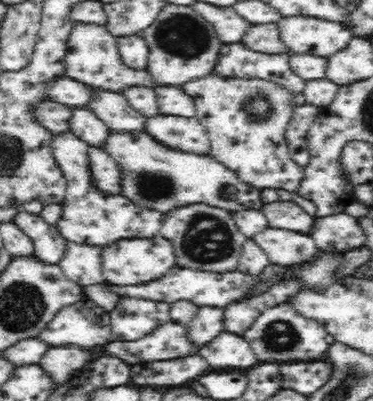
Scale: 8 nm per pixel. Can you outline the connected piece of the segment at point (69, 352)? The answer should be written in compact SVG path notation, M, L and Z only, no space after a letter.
M76 344L52 346L41 358L39 365L51 373L57 385L69 382L71 376L79 371L91 356L91 352Z

